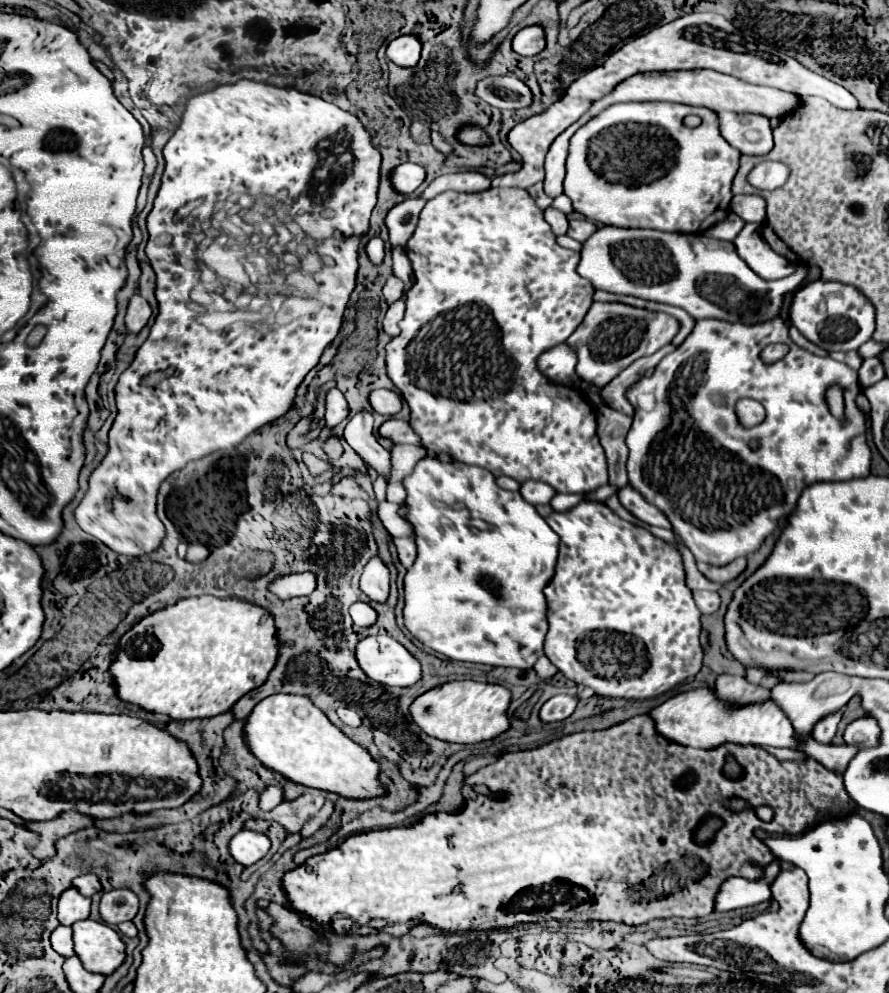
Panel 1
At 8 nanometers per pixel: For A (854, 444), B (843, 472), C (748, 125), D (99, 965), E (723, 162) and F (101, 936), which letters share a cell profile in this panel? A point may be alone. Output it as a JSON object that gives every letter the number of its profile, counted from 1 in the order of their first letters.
{"A":1,"B":1,"C":2,"D":3,"E":4,"F":3}

